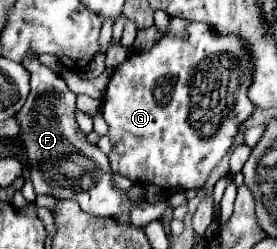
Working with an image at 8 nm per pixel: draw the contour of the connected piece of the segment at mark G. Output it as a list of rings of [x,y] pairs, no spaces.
[[[191,22],[185,40],[163,36],[151,50],[129,54],[129,58],[113,72],[101,100],[101,112],[109,124],[109,138],[113,142],[109,154],[111,170],[133,182],[151,182],[163,190],[201,188],[211,170],[231,150],[239,124],[255,110],[247,98],[251,80],[253,60],[247,42],[235,34],[219,36],[203,22]]]

